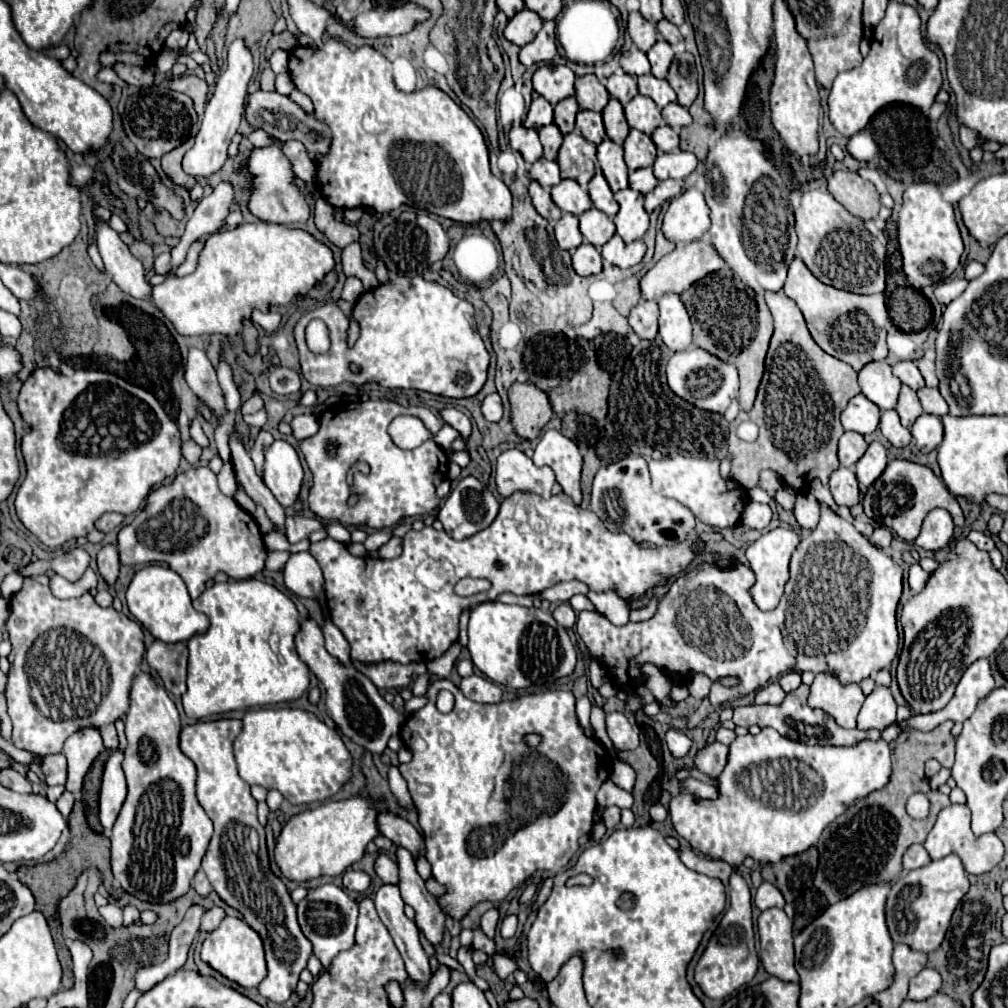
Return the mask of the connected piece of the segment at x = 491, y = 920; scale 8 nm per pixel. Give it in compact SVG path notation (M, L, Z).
M490 908L484 916L482 916L482 930L484 930L484 934L488 936L488 938L492 938L494 940L494 936L496 934L496 926L498 924L498 918L500 918L500 914L498 914L498 910L496 908Z

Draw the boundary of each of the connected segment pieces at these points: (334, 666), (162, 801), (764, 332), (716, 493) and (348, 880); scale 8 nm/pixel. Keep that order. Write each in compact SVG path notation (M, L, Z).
M306 616L300 620L300 632L296 634L296 650L300 658L306 662L306 666L316 674L320 684L326 688L326 706L332 720L338 724L342 734L346 734L350 740L360 744L362 748L382 754L386 748L386 742L392 734L398 734L398 728L404 720L402 714L398 714L376 690L376 686L354 666L342 666L334 656L330 656L324 648L324 634L322 628L316 624L314 618Z
M138 674L130 690L130 710L126 714L128 744L122 770L128 782L128 796L112 828L112 874L126 892L156 904L170 902L188 892L212 836L212 820L208 820L208 814L196 800L196 766L178 746L180 728L178 710L166 690L150 674Z
M728 268L708 274L700 282L692 284L682 296L688 314L692 316L692 342L696 348L712 352L720 360L736 364L740 376L740 408L748 412L754 404L756 390L764 374L764 358L772 338L772 316L764 298L744 286Z
M680 454L676 456L668 456L664 460L650 460L650 474L652 474L652 488L656 494L666 496L666 498L674 498L680 504L684 504L686 508L692 510L692 514L702 520L708 526L714 528L732 528L738 524L740 520L740 512L746 504L746 498L742 502L742 488L734 482L734 480L724 480L718 472L718 460L700 460L700 458L684 458Z
M346 870L342 874L342 882L346 890L356 890L364 892L370 886L370 876L366 872L356 872L356 870Z

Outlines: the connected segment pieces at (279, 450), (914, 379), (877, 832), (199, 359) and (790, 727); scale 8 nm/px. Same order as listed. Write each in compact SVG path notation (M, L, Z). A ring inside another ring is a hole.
M274 440L264 456L264 484L284 508L292 506L300 494L304 478L296 450L284 440Z
M898 362L894 364L894 374L904 382L908 384L912 390L918 390L924 386L924 378L918 370L918 366L914 362Z
M948 720L930 732L902 730L900 736L894 742L890 742L890 750L892 750L890 782L884 788L870 792L866 798L852 804L844 814L840 814L830 826L824 828L824 834L816 844L820 852L820 862L814 876L814 886L826 896L828 904L836 904L868 884L892 884L902 872L902 854L906 852L906 848L910 844L918 844L926 840L928 832L936 822L938 812L950 804L950 798L946 794L932 792L928 788L924 764L930 758L942 762L954 760L956 740L950 734L952 726L954 722ZM914 792L928 794L932 802L926 820L914 820L904 810L908 796Z
M190 348L184 380L188 382L190 390L210 408L210 412L220 418L220 412L224 412L226 408L226 400L216 378L216 368L212 366L204 350Z
M800 684L800 688L792 690L786 694L784 702L778 704L778 706L758 706L758 704L750 704L750 706L738 706L734 708L734 724L736 726L746 726L750 728L752 724L758 724L760 728L764 726L770 726L774 728L776 732L780 732L782 736L790 738L790 740L798 740L798 742L804 742L804 744L822 744L822 746L854 746L862 740L878 740L880 738L880 732L878 730L844 730L840 726L836 726L836 722L822 710L814 710L806 704L806 698L808 698L808 686L806 684Z

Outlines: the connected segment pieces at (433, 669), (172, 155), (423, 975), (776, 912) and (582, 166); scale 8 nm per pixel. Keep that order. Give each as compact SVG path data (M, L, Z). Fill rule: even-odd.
M452 644L448 652L444 652L440 658L434 658L430 662L426 662L426 668L428 672L434 676L434 678L448 678L456 660L458 660L458 654L460 654L460 646L458 644Z
M186 140L182 146L174 148L172 152L168 152L168 154L164 154L164 156L160 158L164 174L166 174L174 184L178 184L178 186L182 186L182 188L186 188L186 190L192 190L192 188L194 188L196 178L194 178L194 176L190 176L190 174L186 174L186 172L182 170L180 162L182 162L184 152L186 152L186 150L190 150L190 146L192 146L192 144L194 144L194 140Z
M382 884L374 896L374 904L380 920L394 938L398 952L402 954L410 980L428 980L432 976L430 958L424 952L414 920L404 914L404 902L396 884Z
M768 908L758 918L760 960L770 976L784 982L798 982L794 970L792 920L780 908Z
M574 130L564 136L556 162L560 164L562 178L572 178L580 186L586 186L594 176L596 146Z

